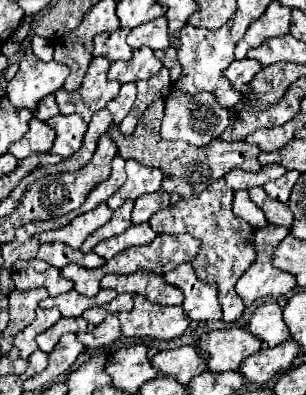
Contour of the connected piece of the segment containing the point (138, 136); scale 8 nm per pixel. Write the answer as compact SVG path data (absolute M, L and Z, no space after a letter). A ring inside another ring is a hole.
M157 100L143 112L143 116L139 118L137 128L135 128L133 134L125 136L125 134L119 132L117 126L111 126L107 134L117 144L119 156L123 156L123 160L133 158L133 160L139 160L145 166L159 168L163 172L161 188L167 194L177 194L181 198L195 196L203 188L211 186L215 180L223 178L227 172L235 170L235 168L247 170L247 172L259 172L261 164L259 164L257 156L259 156L261 150L257 146L253 146L253 144L247 144L247 142L223 142L221 138L217 138L207 146L195 148L195 146L185 144L185 142L163 140L161 134L159 134L159 128L161 128L159 118L163 118L163 110L165 110L165 100Z

